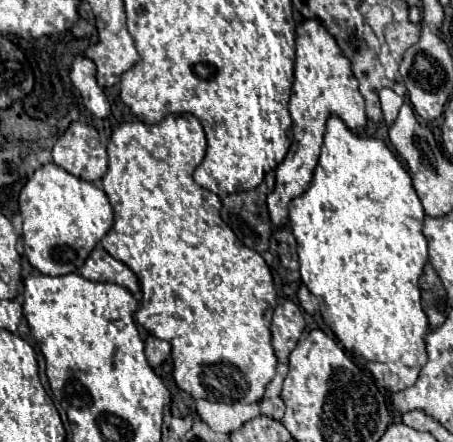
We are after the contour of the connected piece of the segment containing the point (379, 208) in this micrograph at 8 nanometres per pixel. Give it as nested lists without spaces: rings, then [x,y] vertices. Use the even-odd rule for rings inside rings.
[[[331,117],[327,121],[323,149],[321,149],[321,155],[319,155],[319,163],[315,167],[313,181],[311,181],[309,189],[301,197],[293,199],[291,205],[289,205],[289,223],[291,223],[291,231],[293,231],[295,241],[297,241],[297,254],[299,263],[301,263],[301,279],[307,285],[307,289],[319,299],[319,313],[323,315],[325,325],[341,341],[345,351],[353,357],[353,361],[357,365],[371,371],[377,385],[381,385],[383,389],[387,389],[391,393],[397,393],[397,391],[411,387],[417,381],[419,371],[427,363],[425,335],[427,335],[427,329],[429,329],[429,321],[427,321],[427,315],[423,313],[423,307],[421,307],[421,289],[419,289],[419,277],[421,277],[423,267],[427,263],[427,239],[421,231],[423,219],[425,219],[425,211],[423,211],[423,205],[421,205],[421,201],[419,201],[419,197],[413,189],[411,177],[409,177],[407,169],[401,165],[401,161],[387,149],[387,145],[379,139],[365,139],[365,137],[355,135],[353,131],[347,129],[347,125],[339,117]]]

